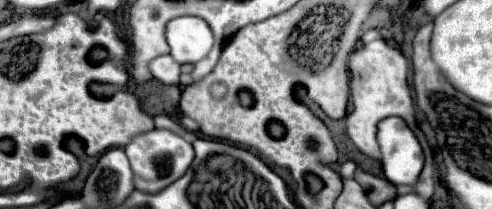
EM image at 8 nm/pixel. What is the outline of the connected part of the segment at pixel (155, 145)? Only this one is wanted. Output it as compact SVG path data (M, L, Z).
M153 129L133 137L133 141L123 149L129 157L131 169L135 173L135 187L145 193L157 193L167 185L175 183L193 161L193 147L183 137L167 129Z

